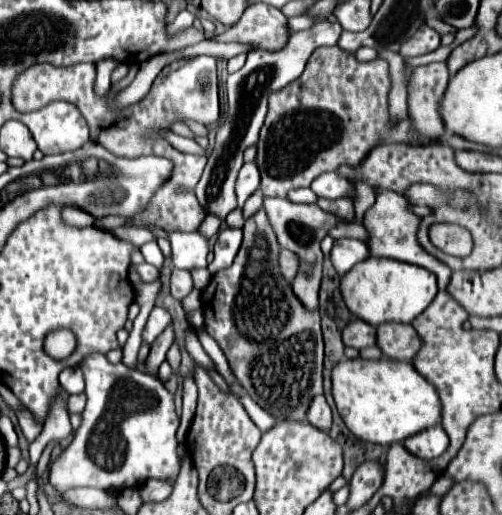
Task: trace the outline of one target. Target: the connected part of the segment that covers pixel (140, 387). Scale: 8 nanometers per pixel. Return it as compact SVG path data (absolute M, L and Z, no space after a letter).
M103 354L89 356L79 366L85 376L85 394L87 406L81 412L81 426L75 432L73 442L55 458L49 466L49 484L57 488L59 494L71 488L101 488L101 490L125 490L141 488L147 480L169 480L173 482L179 472L177 456L177 428L179 416L175 412L173 394L163 386L163 382L151 374L139 370L129 370L123 364L109 364Z

